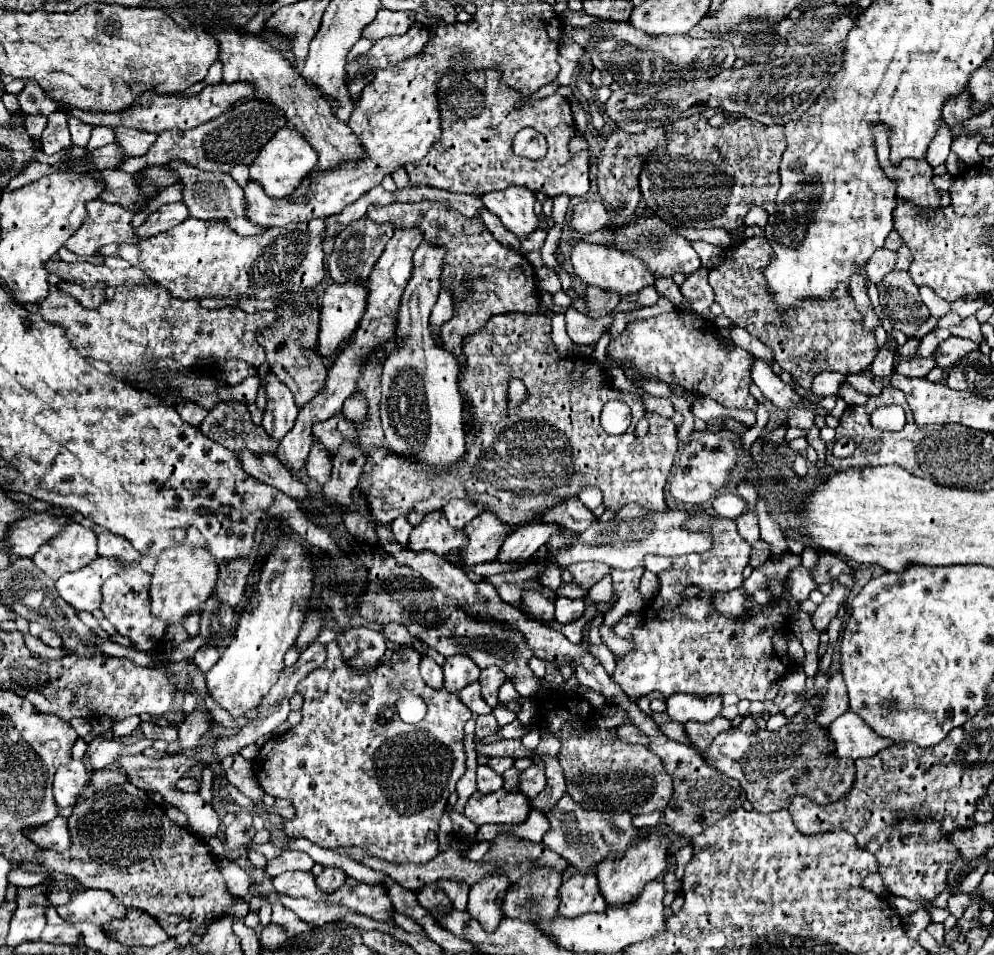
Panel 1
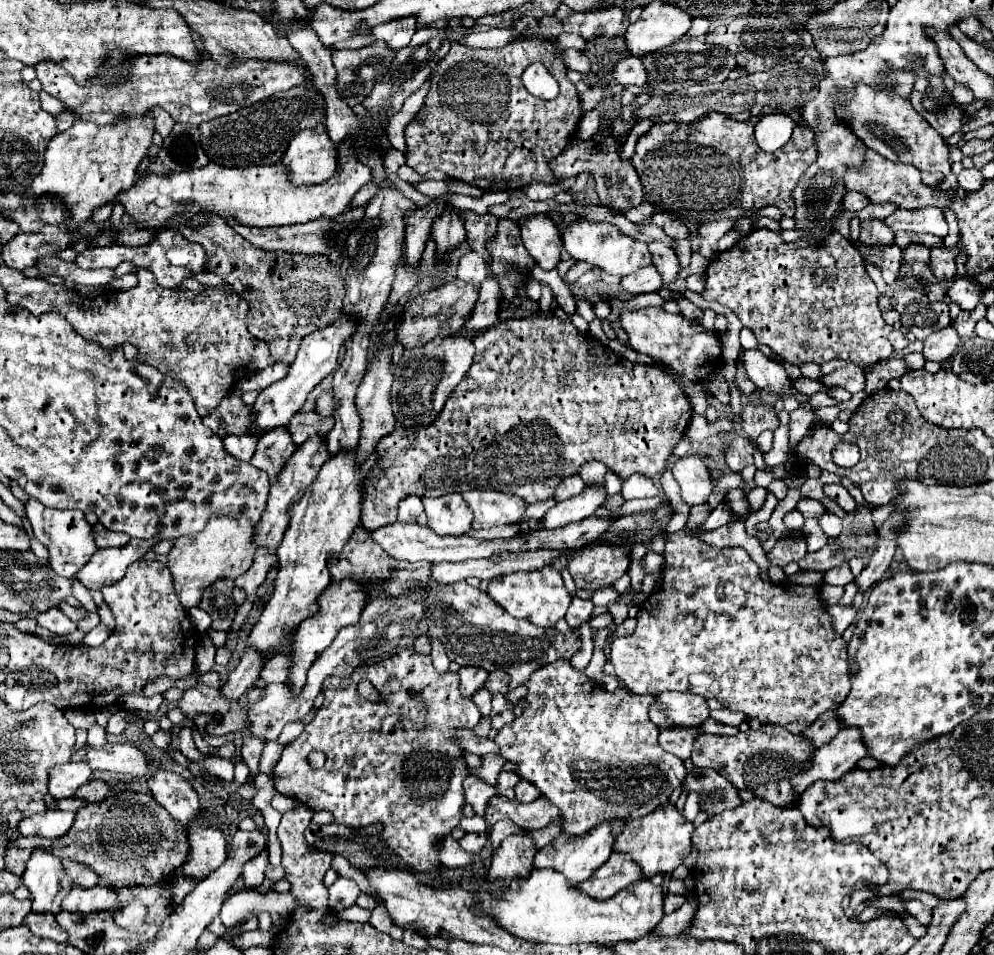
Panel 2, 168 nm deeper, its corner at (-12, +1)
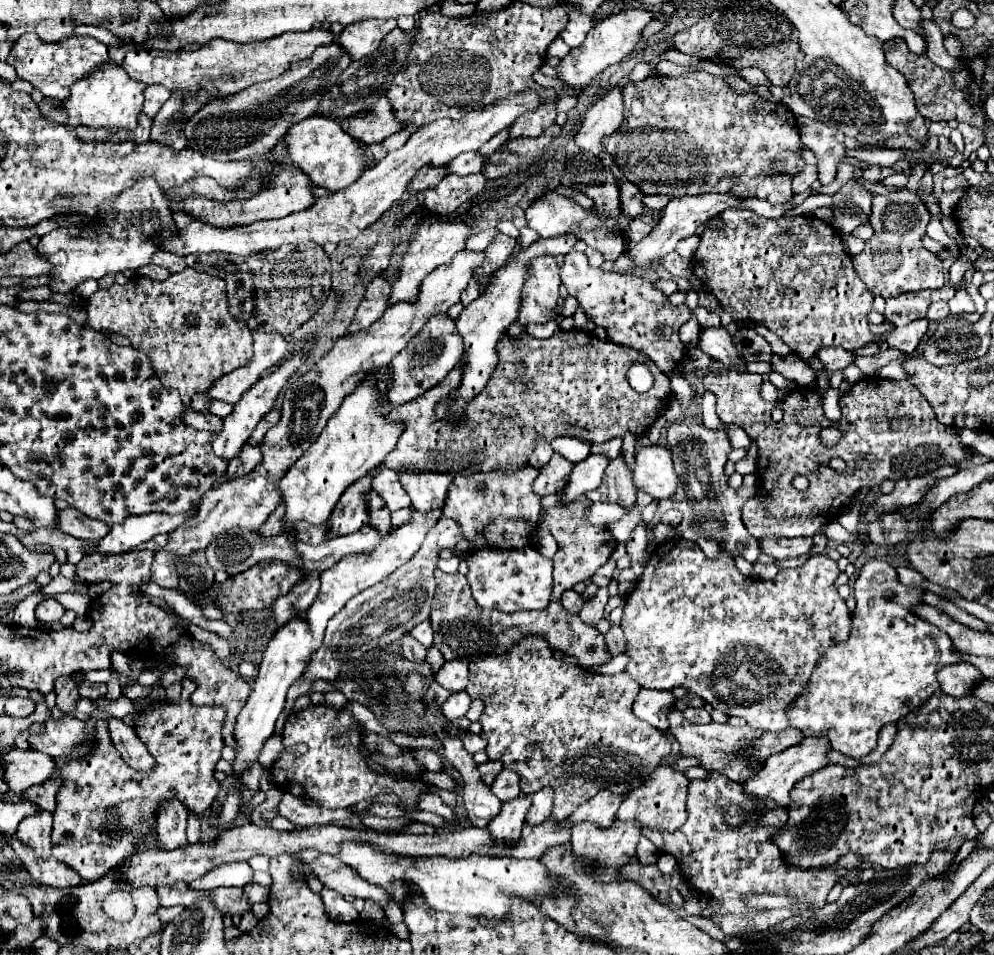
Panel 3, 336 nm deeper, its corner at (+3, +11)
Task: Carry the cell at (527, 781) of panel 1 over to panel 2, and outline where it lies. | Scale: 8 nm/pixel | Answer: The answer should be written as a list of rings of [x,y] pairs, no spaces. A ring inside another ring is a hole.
[[[519,781],[517,787],[515,787],[515,793],[517,793],[517,799],[525,801],[525,803],[535,801],[535,799],[541,797],[539,789],[535,789],[535,785],[531,785],[531,781]]]

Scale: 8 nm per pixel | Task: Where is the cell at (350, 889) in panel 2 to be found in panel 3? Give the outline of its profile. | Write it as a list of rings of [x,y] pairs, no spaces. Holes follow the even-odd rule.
[[[324,887],[322,889],[322,899],[324,899],[326,911],[328,911],[332,921],[338,921],[338,923],[354,923],[354,921],[358,921],[358,911],[354,909],[354,905],[350,901],[344,901],[344,897],[338,895],[336,891]]]

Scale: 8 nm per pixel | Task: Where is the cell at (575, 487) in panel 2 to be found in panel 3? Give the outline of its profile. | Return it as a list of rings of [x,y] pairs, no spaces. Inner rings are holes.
[[[536,437],[536,445],[534,445],[534,453],[530,455],[530,463],[534,467],[542,467],[544,463],[548,463],[548,459],[552,457],[552,453],[554,453],[554,449],[550,447],[550,443],[546,439]]]

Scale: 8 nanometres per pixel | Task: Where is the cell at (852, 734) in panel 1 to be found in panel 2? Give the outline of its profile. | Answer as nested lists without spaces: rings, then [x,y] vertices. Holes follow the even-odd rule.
[[[841,729],[829,743],[815,749],[811,765],[793,779],[793,789],[803,793],[817,779],[837,781],[863,757],[867,757],[867,749],[859,741],[859,729]]]

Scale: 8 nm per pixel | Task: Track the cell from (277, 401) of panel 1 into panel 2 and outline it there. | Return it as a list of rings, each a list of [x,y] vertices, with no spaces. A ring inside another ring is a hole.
[[[285,427],[271,429],[271,433],[265,433],[263,437],[259,437],[257,453],[253,455],[251,463],[263,469],[273,479],[277,477],[281,465],[285,463],[285,457],[291,455],[295,449],[297,445]]]

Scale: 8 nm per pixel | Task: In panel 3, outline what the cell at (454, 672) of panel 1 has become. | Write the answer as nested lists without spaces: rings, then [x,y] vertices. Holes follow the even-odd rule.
[[[464,659],[446,661],[442,669],[436,673],[436,683],[440,683],[450,693],[464,691],[468,685],[468,661]]]

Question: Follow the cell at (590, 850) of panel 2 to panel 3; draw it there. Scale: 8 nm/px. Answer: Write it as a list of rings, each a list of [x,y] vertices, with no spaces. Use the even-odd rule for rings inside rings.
[[[598,791],[590,801],[580,805],[576,813],[572,813],[566,821],[568,823],[580,823],[580,821],[592,821],[598,827],[610,827],[616,817],[616,807],[622,803],[622,795],[612,795],[610,791]]]

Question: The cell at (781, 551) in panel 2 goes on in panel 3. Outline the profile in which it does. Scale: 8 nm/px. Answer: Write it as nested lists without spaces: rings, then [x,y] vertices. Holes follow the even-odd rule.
[[[720,369],[706,373],[702,383],[706,391],[716,395],[716,415],[720,421],[742,427],[758,447],[756,473],[760,475],[760,495],[764,495],[768,505],[762,509],[756,497],[744,503],[742,521],[752,535],[774,533],[784,537],[814,537],[818,527],[832,523],[862,487],[874,487],[886,479],[916,477],[938,465],[956,465],[970,457],[956,431],[936,421],[932,407],[910,381],[888,381],[882,377],[856,381],[840,399],[842,417],[836,423],[824,417],[820,391],[812,387],[792,389],[780,403],[784,409],[782,421],[772,421],[770,413],[778,401],[768,403],[760,397],[762,375],[740,369]],[[824,427],[840,429],[842,437],[834,447],[820,443],[818,435]],[[832,457],[846,461],[844,473],[836,473],[832,467],[822,465],[822,461]],[[796,473],[804,473],[810,479],[806,491],[796,491],[792,487],[792,477]]]

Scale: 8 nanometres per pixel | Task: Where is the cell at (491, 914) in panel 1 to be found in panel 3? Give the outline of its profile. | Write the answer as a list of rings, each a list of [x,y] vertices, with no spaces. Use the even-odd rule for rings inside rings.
[[[520,795],[512,801],[502,803],[500,813],[490,821],[488,829],[492,833],[494,839],[518,839],[524,819],[526,819],[526,811],[532,805],[532,799],[528,799],[528,795]]]

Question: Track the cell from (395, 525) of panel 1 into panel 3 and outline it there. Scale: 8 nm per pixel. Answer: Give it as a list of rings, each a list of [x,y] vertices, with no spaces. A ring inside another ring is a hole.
[[[388,467],[376,469],[376,475],[372,477],[372,489],[380,493],[380,497],[386,501],[390,511],[398,511],[412,505],[408,499],[408,493],[402,489],[398,473],[390,471]]]

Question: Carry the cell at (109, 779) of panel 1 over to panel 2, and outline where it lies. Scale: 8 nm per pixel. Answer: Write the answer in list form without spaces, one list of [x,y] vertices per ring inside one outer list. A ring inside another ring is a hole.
[[[95,779],[95,781],[87,783],[87,785],[83,785],[81,789],[77,789],[75,797],[81,797],[81,799],[85,799],[87,803],[101,801],[101,799],[105,799],[107,795],[111,795],[111,785],[113,785],[113,783],[109,783],[109,781]]]

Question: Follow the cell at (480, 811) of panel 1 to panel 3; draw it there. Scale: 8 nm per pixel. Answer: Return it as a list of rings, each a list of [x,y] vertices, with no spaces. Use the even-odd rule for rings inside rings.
[[[544,787],[534,795],[534,803],[526,815],[528,823],[542,823],[550,813],[552,813],[552,799],[554,799],[554,791],[552,787]]]

